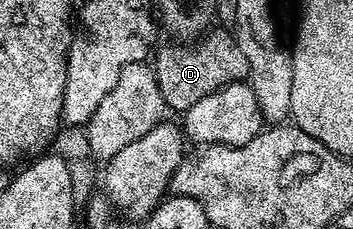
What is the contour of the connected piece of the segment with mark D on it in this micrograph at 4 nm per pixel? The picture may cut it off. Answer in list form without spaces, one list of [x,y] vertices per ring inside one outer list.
[[[210,30],[200,37],[196,43],[173,42],[170,48],[156,53],[151,67],[159,82],[159,94],[163,94],[166,109],[183,114],[199,98],[207,98],[207,94],[215,94],[215,90],[225,88],[229,84],[239,84],[249,79],[247,57],[239,50],[234,33]]]

